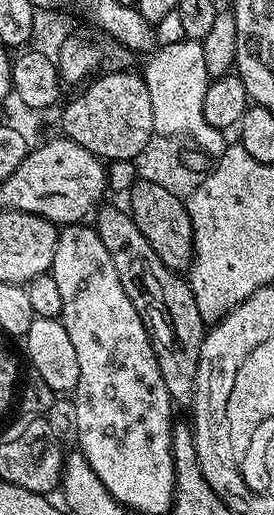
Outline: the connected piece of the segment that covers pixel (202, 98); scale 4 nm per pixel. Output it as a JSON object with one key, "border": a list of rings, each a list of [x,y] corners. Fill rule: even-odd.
{"border":[[[178,38],[176,42],[157,47],[145,60],[140,70],[150,94],[153,113],[152,131],[155,135],[186,136],[194,140],[193,145],[208,157],[217,158],[224,154],[228,145],[227,136],[221,129],[213,127],[205,118],[205,102],[210,93],[211,74],[201,42]]]}

